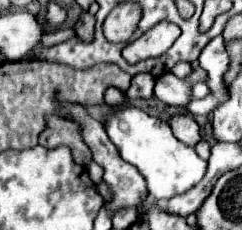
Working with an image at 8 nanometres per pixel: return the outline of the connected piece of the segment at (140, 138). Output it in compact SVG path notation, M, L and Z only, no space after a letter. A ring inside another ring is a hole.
M126 106L126 108L120 108L120 110L112 110L112 114L106 116L104 126L106 126L110 142L114 142L120 156L128 164L138 168L138 172L146 180L150 196L154 196L156 200L172 198L176 194L186 192L206 172L206 160L202 160L194 152L194 148L178 142L172 136L172 130L170 130L168 122L164 122L156 116L150 116L140 108Z

